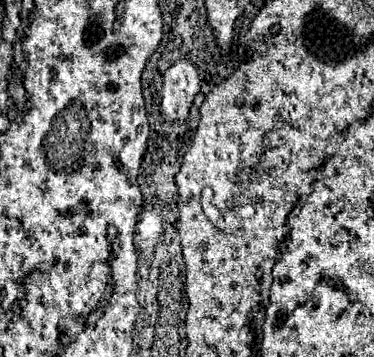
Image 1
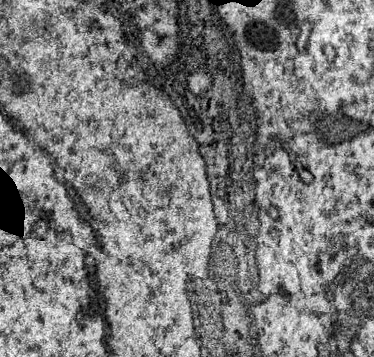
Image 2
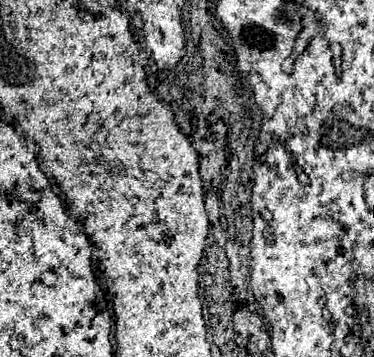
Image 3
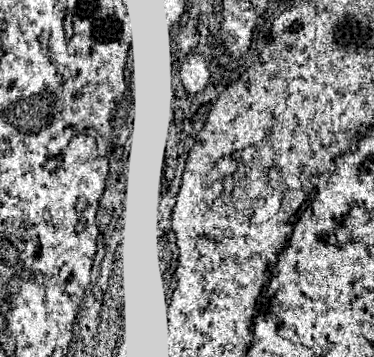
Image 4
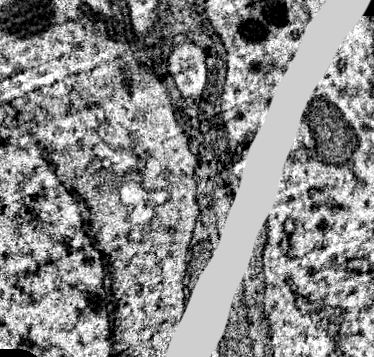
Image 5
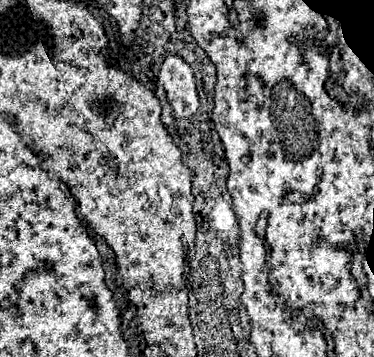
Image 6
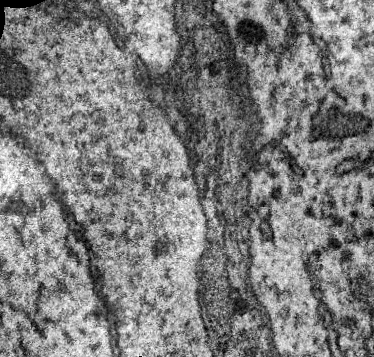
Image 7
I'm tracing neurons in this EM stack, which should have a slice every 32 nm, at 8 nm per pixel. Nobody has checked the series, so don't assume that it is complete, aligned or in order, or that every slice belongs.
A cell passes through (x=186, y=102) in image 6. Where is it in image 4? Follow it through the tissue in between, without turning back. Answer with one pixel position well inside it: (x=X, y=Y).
(x=195, y=70)

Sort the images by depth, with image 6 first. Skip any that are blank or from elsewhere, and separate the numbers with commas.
6, 1, 5, 4, 2, 3, 7

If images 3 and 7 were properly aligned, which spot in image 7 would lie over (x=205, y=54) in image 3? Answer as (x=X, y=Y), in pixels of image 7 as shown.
(x=199, y=52)

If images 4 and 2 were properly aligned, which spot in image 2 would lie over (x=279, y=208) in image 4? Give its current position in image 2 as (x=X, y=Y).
(x=108, y=206)

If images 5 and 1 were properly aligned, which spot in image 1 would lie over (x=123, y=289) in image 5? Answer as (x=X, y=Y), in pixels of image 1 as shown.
(x=251, y=307)

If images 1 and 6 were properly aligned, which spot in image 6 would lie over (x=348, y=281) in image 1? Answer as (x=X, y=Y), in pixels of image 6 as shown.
(x=21, y=271)

